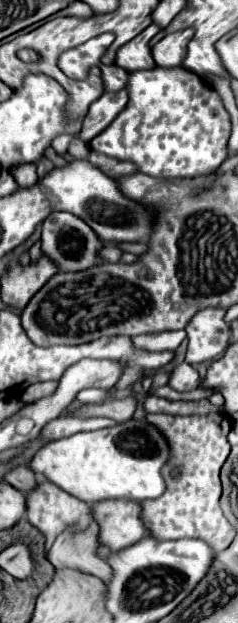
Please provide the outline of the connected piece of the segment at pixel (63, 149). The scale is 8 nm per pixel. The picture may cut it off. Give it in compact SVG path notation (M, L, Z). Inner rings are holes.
M59 135L59 137L55 137L53 139L53 149L57 151L57 155L67 155L71 141L73 141L71 135Z

